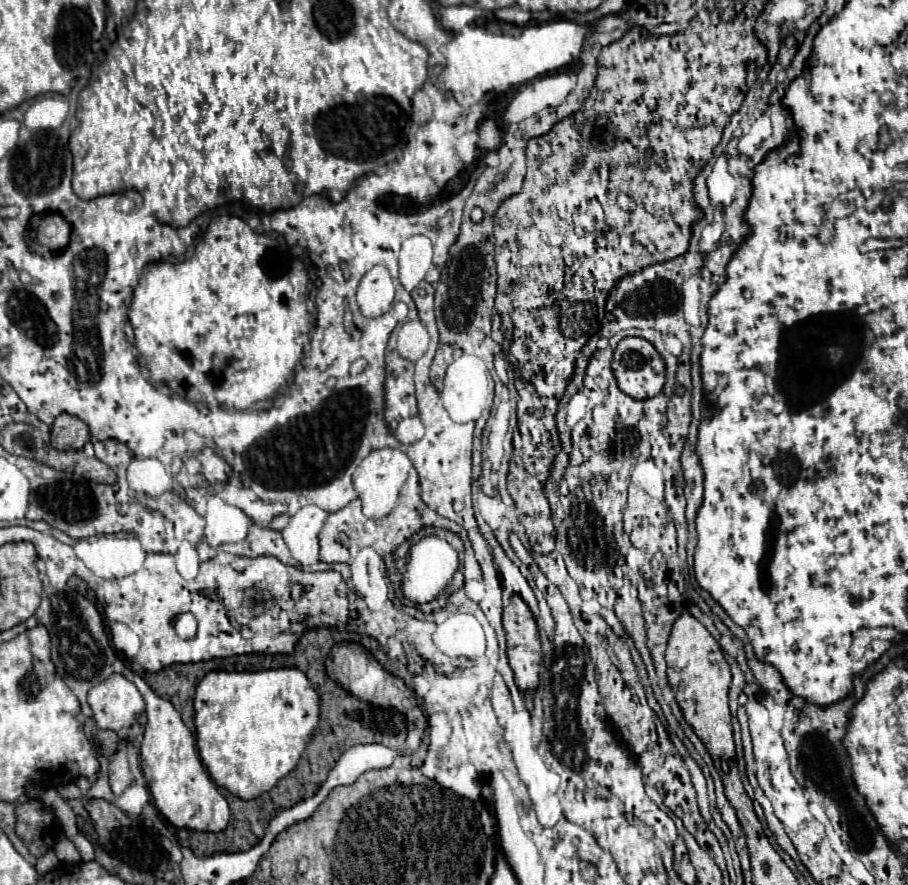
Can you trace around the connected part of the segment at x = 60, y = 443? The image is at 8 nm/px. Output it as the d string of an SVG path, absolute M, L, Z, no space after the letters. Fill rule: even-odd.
M68 413L56 417L52 425L52 447L60 451L82 449L88 441L90 441L90 431L82 419Z

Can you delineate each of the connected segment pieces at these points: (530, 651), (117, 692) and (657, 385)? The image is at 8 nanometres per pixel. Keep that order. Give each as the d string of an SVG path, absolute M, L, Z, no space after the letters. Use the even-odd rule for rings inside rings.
M512 595L502 611L502 623L508 639L508 661L516 677L516 685L526 689L538 687L538 665L542 661L542 647L536 619L518 595Z
M120 673L90 689L88 703L94 711L96 727L112 731L128 729L146 707L136 685Z
M626 337L614 351L612 369L618 387L634 399L656 397L666 383L666 367L654 345L642 337Z

